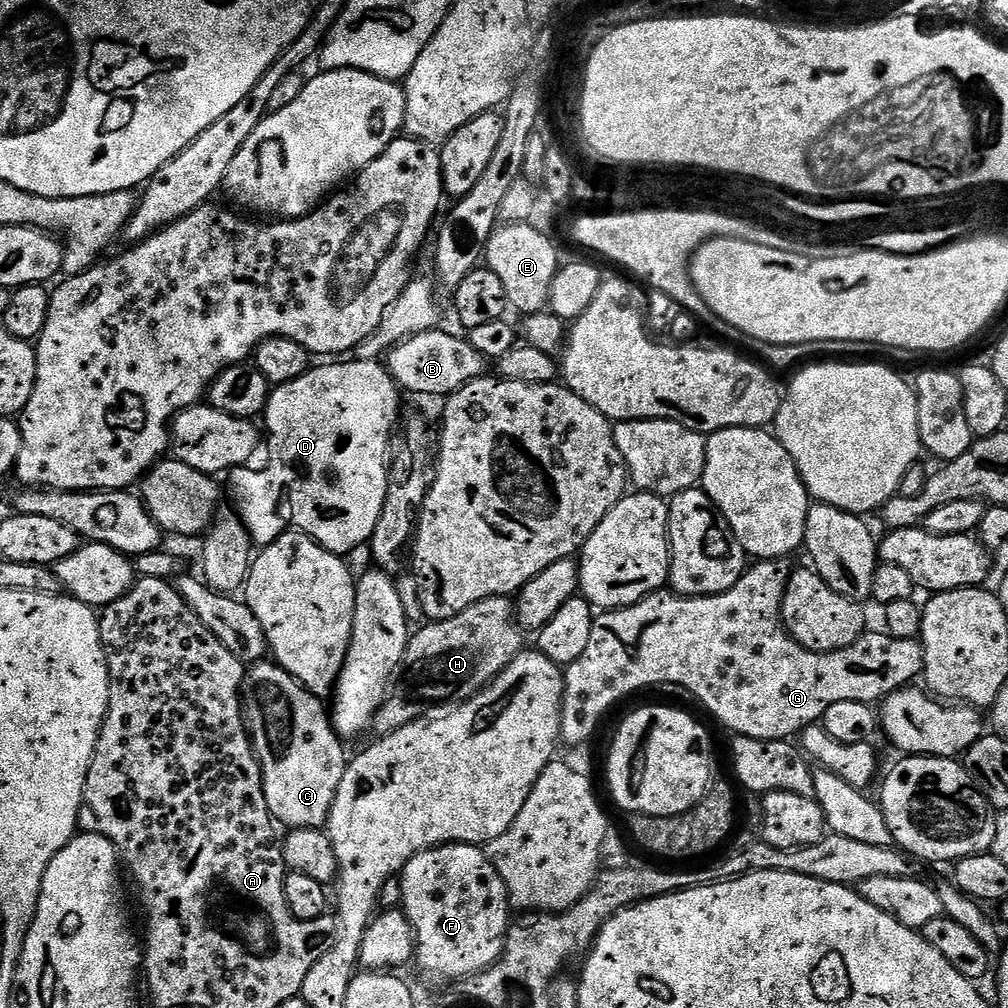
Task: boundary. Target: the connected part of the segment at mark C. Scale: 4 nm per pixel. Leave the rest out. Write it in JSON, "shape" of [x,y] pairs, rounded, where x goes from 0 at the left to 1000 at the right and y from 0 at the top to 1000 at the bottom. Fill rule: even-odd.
{"shape":[[[255,657],[242,668],[240,684],[240,701],[242,713],[246,719],[246,729],[250,731],[250,740],[262,769],[262,787],[271,814],[283,817],[283,822],[296,821],[320,822],[329,807],[329,797],[339,768],[343,761],[343,749],[338,731],[329,721],[323,698],[318,691],[308,688],[273,657]]]}

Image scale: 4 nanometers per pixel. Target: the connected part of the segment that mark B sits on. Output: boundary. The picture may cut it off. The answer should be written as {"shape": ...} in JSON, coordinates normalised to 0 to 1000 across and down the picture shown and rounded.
{"shape":[[[437,328],[411,331],[407,336],[397,338],[384,350],[383,364],[394,385],[402,390],[414,389],[417,393],[443,395],[466,378],[477,376],[481,372],[481,355],[474,351],[474,347],[470,347],[464,336],[459,332],[447,333],[444,329]]]}

